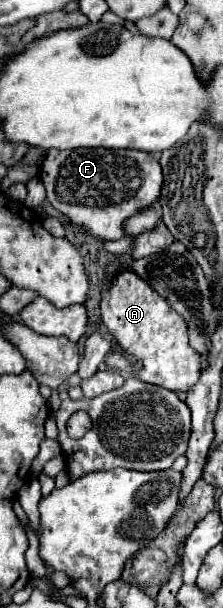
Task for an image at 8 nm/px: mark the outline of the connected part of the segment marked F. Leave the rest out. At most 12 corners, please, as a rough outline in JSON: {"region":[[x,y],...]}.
{"region":[[50,149],[48,201],[108,241],[158,201],[162,167],[130,149]]}

